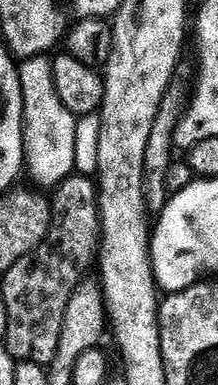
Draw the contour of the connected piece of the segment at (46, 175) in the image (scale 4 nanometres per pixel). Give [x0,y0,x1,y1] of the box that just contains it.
[16,55,79,189]

